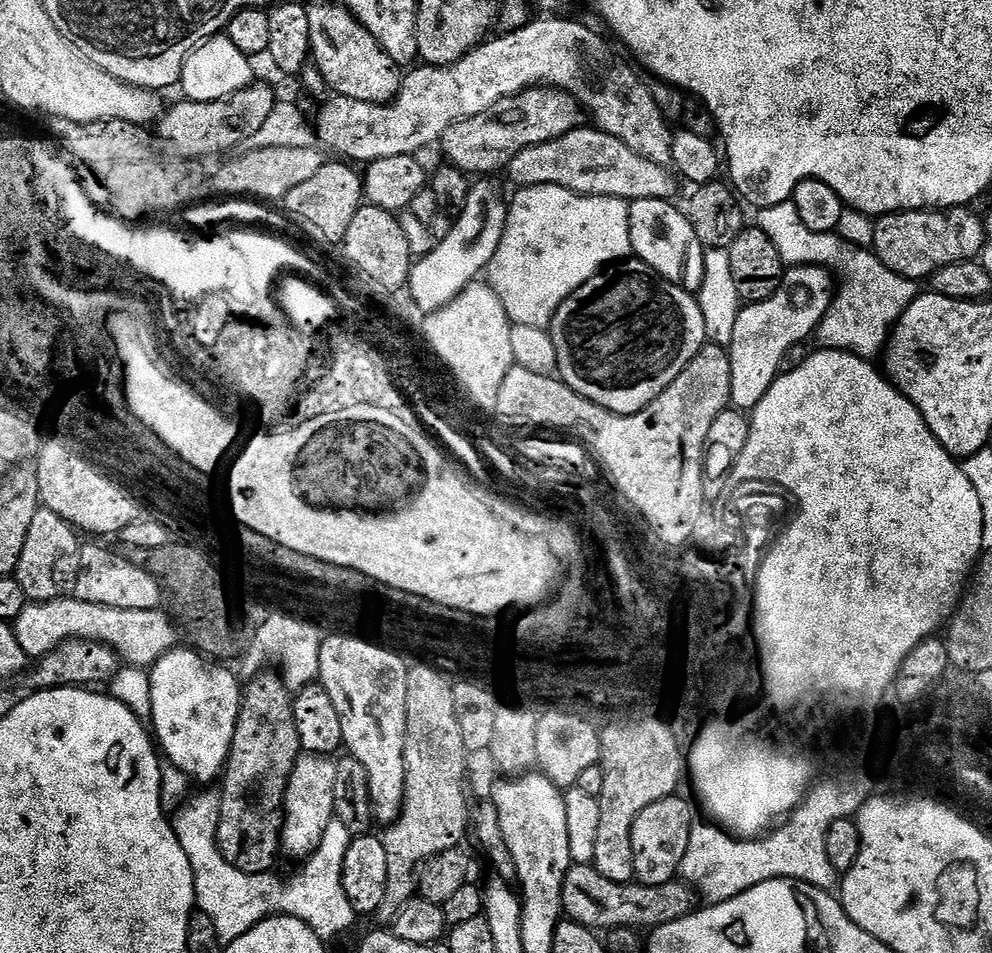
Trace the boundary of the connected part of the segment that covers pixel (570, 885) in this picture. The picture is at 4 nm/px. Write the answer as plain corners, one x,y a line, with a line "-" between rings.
573,864
562,882
562,912
567,919
593,930
634,928
655,930
688,916
697,907
698,897
690,885
673,879
660,886
646,886
637,882
619,884
602,878
591,864

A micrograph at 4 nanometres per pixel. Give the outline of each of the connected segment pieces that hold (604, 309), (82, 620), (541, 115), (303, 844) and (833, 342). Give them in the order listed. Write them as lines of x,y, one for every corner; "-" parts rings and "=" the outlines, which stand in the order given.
635,258
617,262
605,268
603,272
590,278
590,282
586,282
578,290
574,290
574,294
570,294
570,298
566,298
566,302
562,302
562,306
558,306
550,325
550,331
556,351
556,370
559,379
570,385
578,394
585,396
590,402
611,412
617,412
619,416
629,416
642,410
650,402
654,402
654,398
658,398
658,394
662,394
662,390
666,390
666,386
670,386
670,382
674,382
674,378
678,378
678,374
682,374
682,370
686,370
686,366
699,354
706,343
706,322
703,320
699,299
693,293
687,292
685,288
663,280
653,268
=
75,598
41,600
24,607
14,621
14,629
18,644
29,658
44,656
67,640
97,640
115,650
125,665
147,669
178,644
177,625
162,613
160,610
118,610
=
541,86
538,88
527,88
525,92
520,92
517,96
502,98
486,114
466,118
454,126
450,126
443,137
438,141
438,148
444,151
444,156
451,167
467,174
472,178
480,178
485,174
496,174
499,170
507,169
513,156
517,156
523,148
538,146
542,142
550,142
554,138
562,138
562,134
572,132
575,128
581,127
580,112
582,116
582,105
575,95
558,88
=
301,754
296,760
294,770
290,774
290,782
286,786
284,799
284,825
280,831
280,847
283,855
292,860
303,862
313,856
322,842
322,834
326,834
326,826
334,819
334,774
336,773
336,760
326,756
=
791,200
765,204
757,212
760,213
754,220
755,227
774,242
785,266
812,265
827,269
838,285
832,304
814,333
815,339
820,339
819,347
852,352
863,360
875,361
883,353
900,316
916,301
917,281
890,270
875,252
846,242
836,232
809,230
802,218
798,218
798,210

